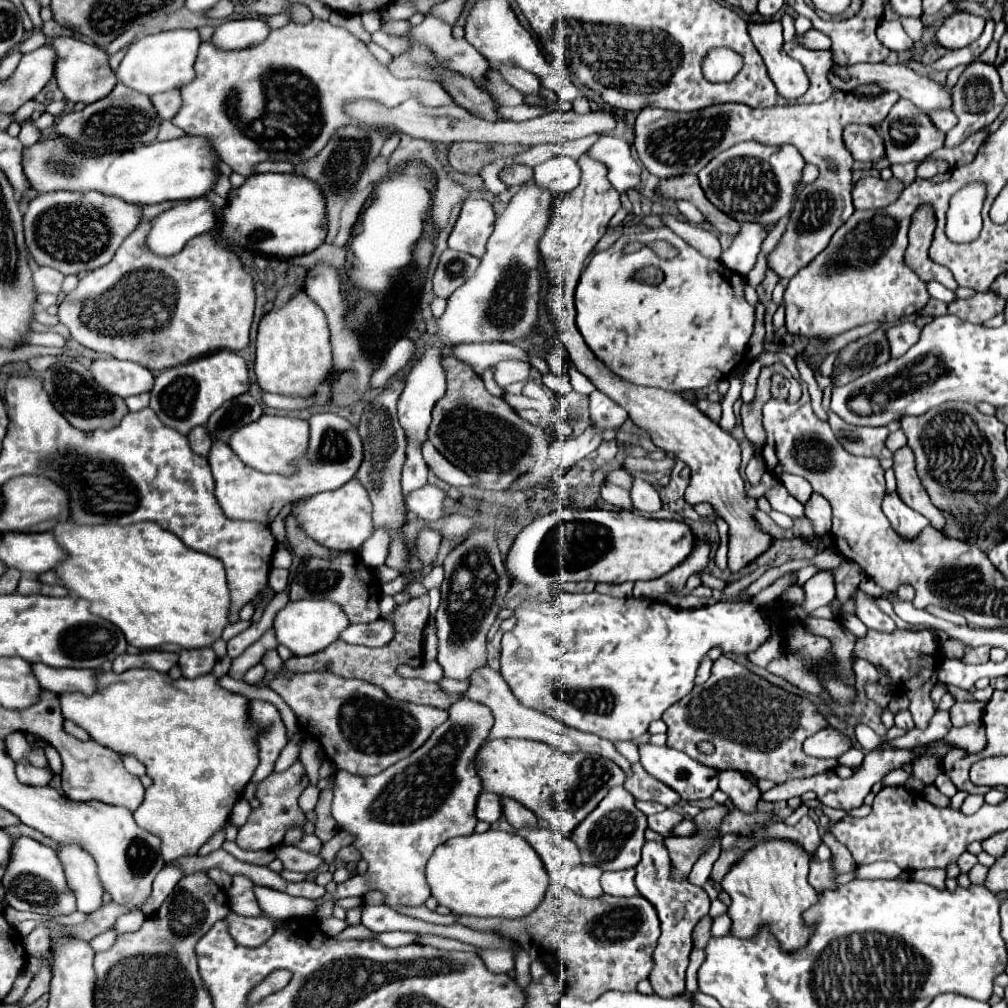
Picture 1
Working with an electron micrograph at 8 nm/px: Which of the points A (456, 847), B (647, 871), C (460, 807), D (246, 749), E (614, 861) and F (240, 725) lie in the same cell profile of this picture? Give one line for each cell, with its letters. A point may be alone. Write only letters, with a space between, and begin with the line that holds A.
A
B
C
D F
E

